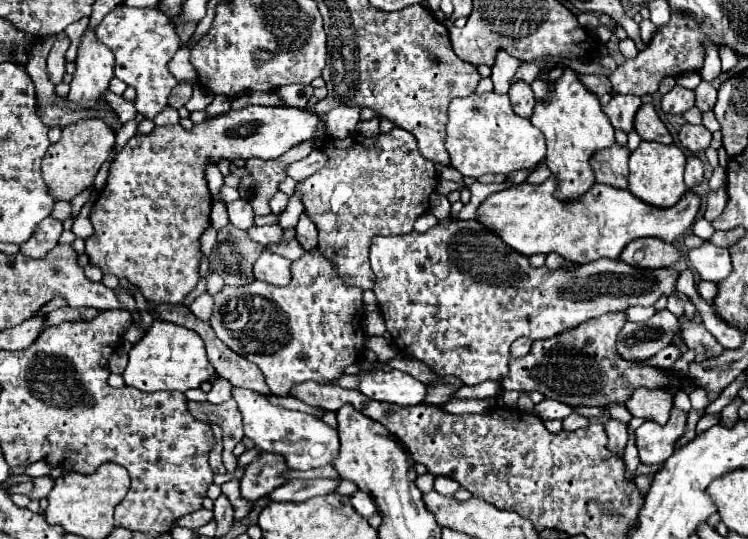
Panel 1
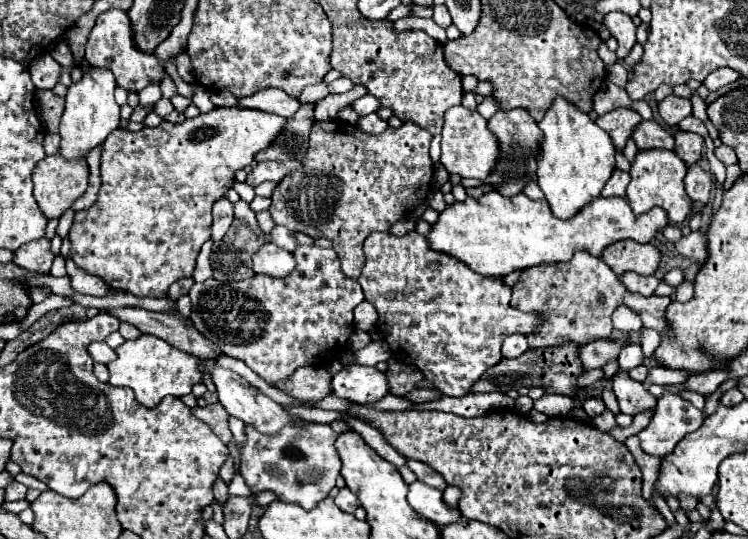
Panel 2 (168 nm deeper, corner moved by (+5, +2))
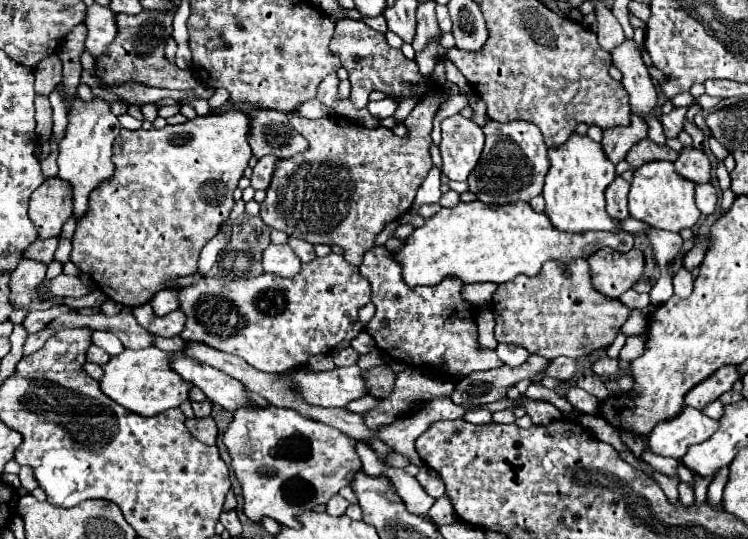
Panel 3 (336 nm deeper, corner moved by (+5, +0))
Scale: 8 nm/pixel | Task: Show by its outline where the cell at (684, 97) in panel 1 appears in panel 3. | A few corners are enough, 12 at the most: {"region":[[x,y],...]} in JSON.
{"region":[[674,107],[660,115],[666,137],[682,131],[686,107]]}

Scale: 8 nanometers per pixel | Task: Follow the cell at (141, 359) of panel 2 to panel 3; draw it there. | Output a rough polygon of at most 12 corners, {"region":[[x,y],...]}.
{"region":[[168,351],[112,357],[102,391],[138,415],[188,399]]}

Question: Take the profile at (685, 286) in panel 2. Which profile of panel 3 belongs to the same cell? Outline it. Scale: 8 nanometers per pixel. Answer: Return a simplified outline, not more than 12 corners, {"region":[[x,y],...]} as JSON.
{"region":[[686,269],[674,275],[674,295],[682,299],[692,293],[692,273]]}

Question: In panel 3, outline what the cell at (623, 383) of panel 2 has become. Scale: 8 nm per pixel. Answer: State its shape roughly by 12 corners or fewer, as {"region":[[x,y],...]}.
{"region":[[598,359],[594,363],[596,375],[618,375],[618,359]]}

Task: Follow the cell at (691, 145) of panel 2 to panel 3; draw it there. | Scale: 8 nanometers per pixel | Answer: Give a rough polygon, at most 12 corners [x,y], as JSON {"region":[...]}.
{"region":[[684,147],[674,165],[694,183],[710,181],[710,159]]}

